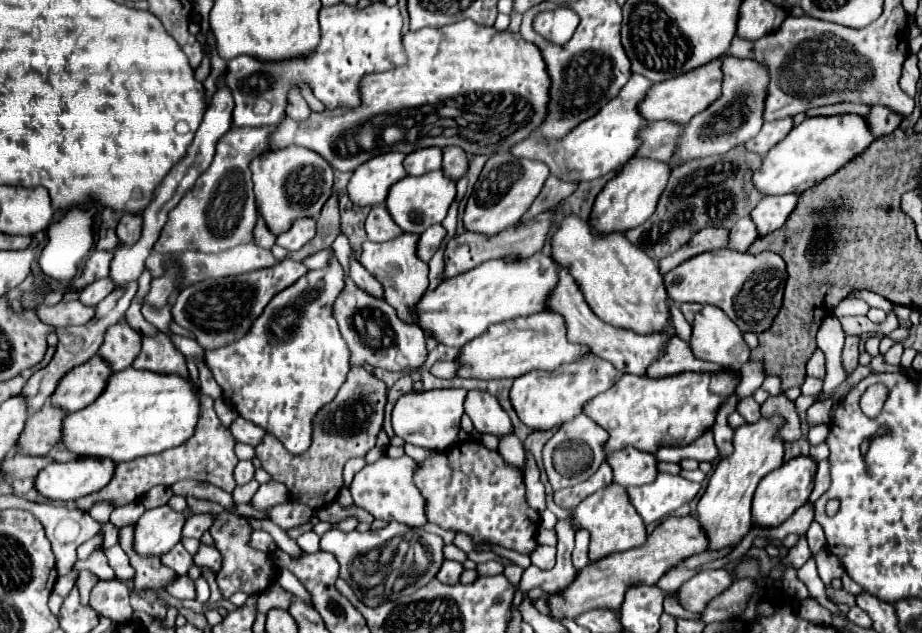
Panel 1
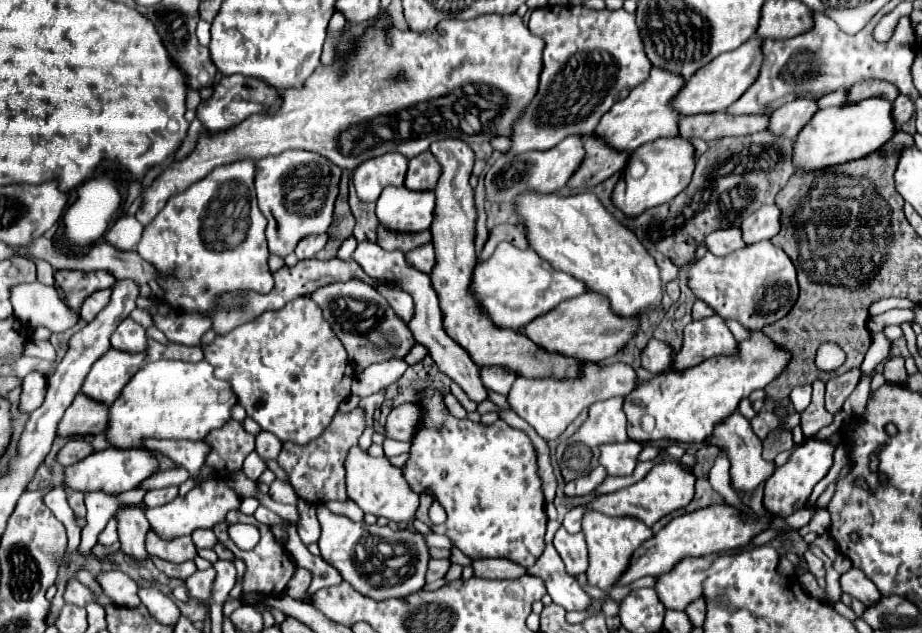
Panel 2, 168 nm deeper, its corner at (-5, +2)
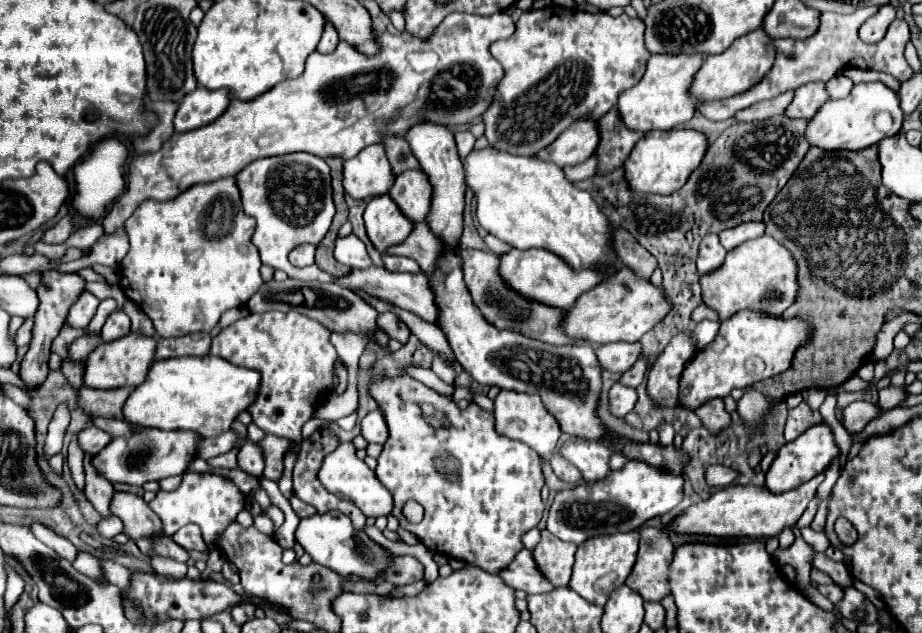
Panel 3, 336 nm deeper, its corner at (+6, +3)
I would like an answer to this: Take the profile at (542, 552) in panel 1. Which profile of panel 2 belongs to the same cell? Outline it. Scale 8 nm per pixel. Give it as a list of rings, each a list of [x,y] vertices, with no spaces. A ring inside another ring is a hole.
[[[551,543],[545,545],[543,555],[537,559],[533,567],[527,569],[527,573],[541,577],[545,581],[547,593],[565,611],[583,611],[591,615],[593,599],[583,591],[575,577],[571,577],[565,571],[561,557]]]

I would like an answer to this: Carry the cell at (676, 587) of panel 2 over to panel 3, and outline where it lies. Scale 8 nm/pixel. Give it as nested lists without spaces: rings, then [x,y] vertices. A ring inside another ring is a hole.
[[[640,528],[638,560],[626,578],[626,586],[638,592],[644,600],[660,602],[670,594],[668,564],[672,562],[674,544],[664,528]]]

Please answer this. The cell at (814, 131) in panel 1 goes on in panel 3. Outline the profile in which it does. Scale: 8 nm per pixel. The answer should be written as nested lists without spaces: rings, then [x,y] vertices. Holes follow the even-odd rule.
[[[882,82],[856,84],[846,98],[828,100],[820,108],[820,112],[816,112],[816,116],[808,124],[806,136],[812,146],[820,146],[824,150],[862,150],[878,144],[882,138],[898,134],[902,122],[904,112],[894,90],[890,90]]]

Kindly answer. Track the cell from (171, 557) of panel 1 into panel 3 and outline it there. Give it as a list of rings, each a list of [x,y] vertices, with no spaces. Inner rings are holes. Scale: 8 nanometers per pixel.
[[[114,490],[110,500],[110,512],[124,522],[124,532],[132,540],[162,532],[162,524],[158,516],[150,510],[150,506],[138,494]]]

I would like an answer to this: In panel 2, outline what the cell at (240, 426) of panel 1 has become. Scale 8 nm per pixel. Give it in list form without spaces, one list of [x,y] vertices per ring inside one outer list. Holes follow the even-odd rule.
[[[261,431],[261,433],[255,437],[255,451],[257,451],[263,459],[277,459],[281,445],[283,445],[283,443],[281,443],[273,433],[269,433],[269,431]]]

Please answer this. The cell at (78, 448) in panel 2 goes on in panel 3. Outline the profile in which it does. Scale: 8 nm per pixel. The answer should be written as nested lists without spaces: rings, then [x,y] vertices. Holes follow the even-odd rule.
[[[88,426],[86,430],[82,430],[78,438],[80,438],[82,450],[88,452],[88,454],[98,454],[98,452],[100,452],[102,448],[106,448],[106,446],[110,444],[110,440],[112,440],[112,436],[110,436],[108,432],[104,432],[104,430],[96,428],[96,426]]]

